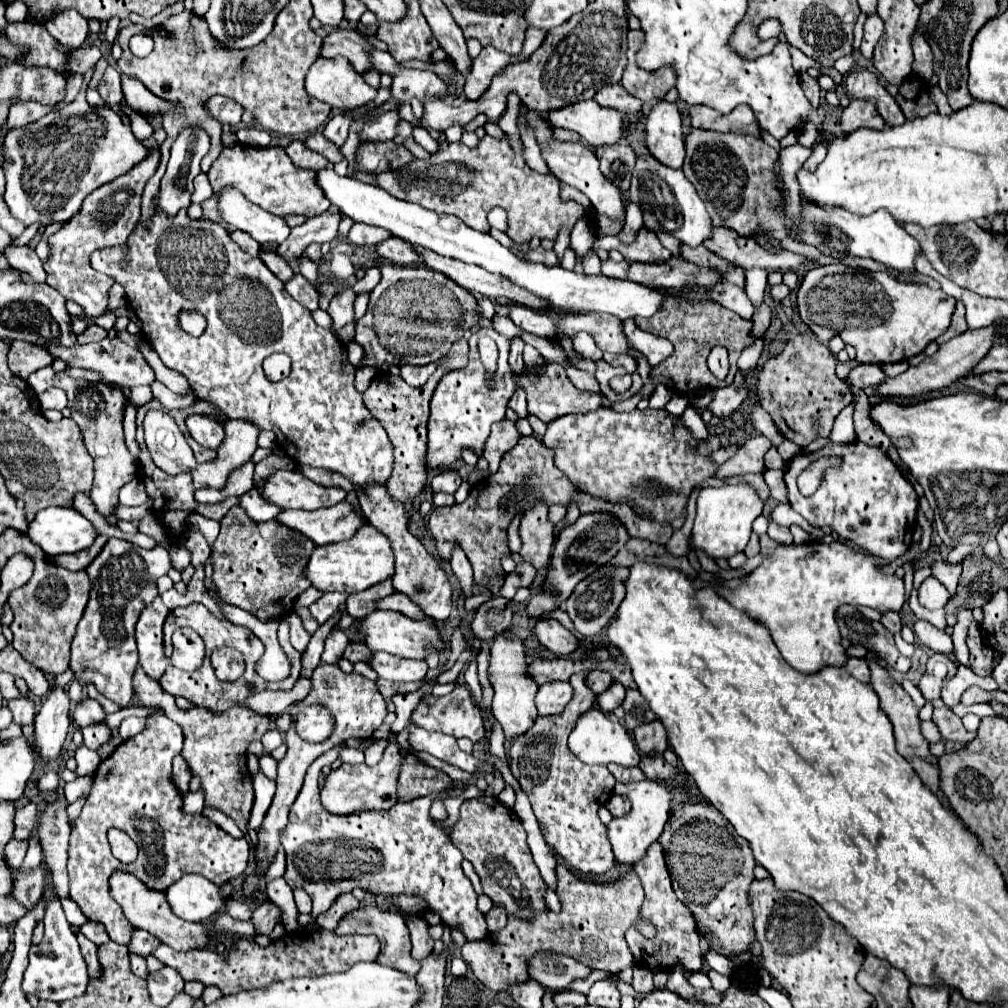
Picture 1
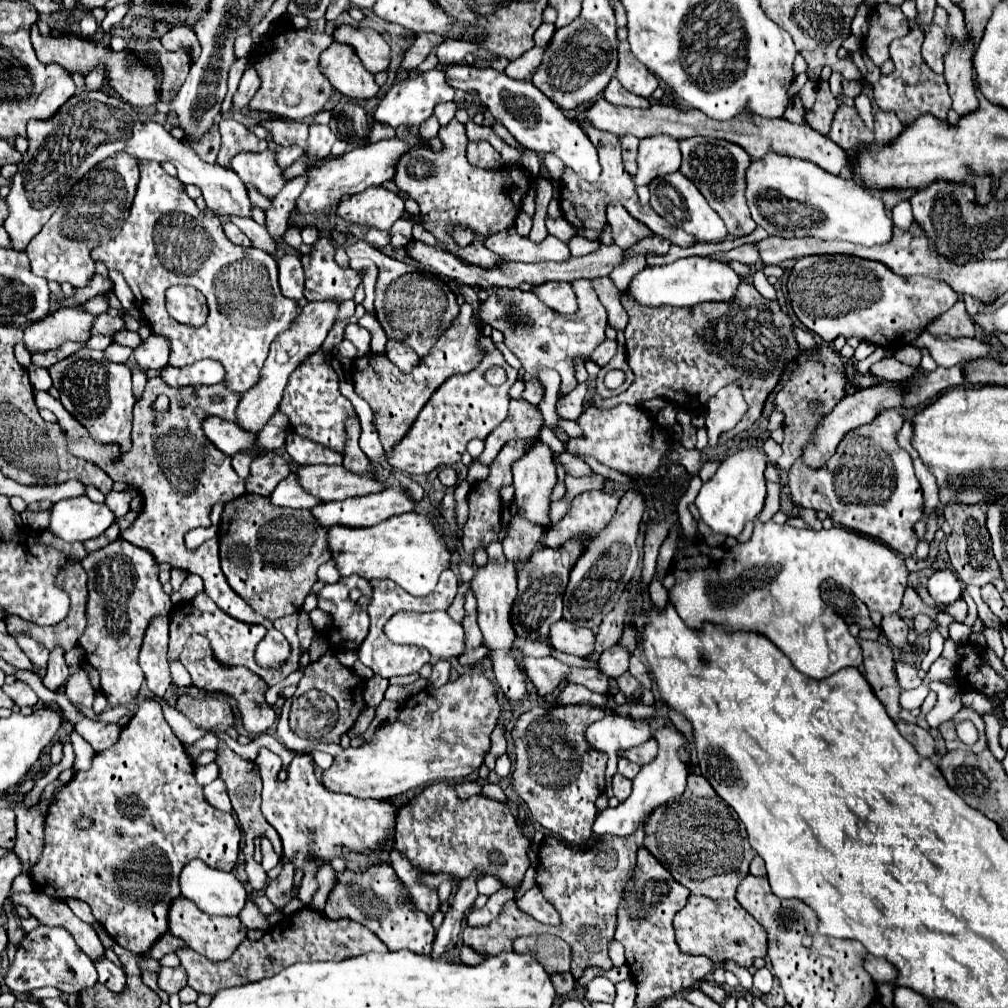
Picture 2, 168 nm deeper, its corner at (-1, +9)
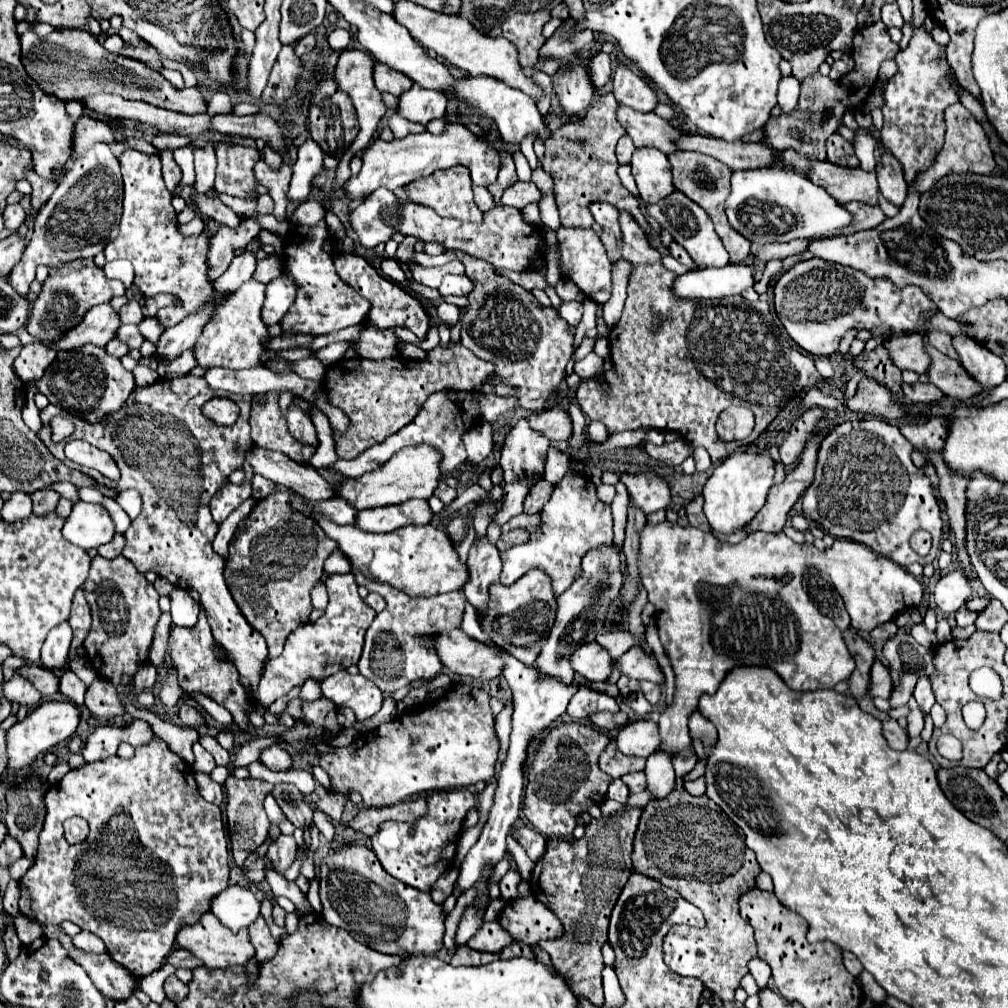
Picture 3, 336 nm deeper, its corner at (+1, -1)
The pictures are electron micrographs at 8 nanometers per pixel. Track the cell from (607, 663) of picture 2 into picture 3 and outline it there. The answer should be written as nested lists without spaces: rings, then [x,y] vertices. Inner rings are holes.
[[[631,647],[619,659],[613,661],[613,669],[631,679],[645,679],[653,683],[663,683],[663,673],[655,659],[651,659],[641,647]]]

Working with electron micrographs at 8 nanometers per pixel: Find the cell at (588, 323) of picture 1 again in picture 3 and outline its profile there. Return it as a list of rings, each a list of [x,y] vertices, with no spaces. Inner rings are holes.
[[[445,251],[437,257],[427,253],[415,253],[413,261],[423,267],[433,267],[437,261],[459,259],[465,265],[467,277],[477,285],[469,293],[467,317],[461,329],[461,343],[477,357],[495,363],[497,395],[517,395],[525,411],[541,413],[553,407],[553,395],[565,379],[565,365],[573,351],[575,335],[569,333],[567,321],[557,315],[553,307],[543,307],[523,287],[511,283],[507,277],[495,273],[493,265],[483,259],[465,255],[461,251]],[[499,381],[505,383],[499,383]],[[511,387],[517,387],[513,391]]]

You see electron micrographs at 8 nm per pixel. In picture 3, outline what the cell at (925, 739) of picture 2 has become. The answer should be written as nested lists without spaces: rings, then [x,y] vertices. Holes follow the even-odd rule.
[[[895,719],[883,723],[883,735],[885,735],[891,749],[895,749],[895,751],[909,749],[909,735],[903,727],[899,727],[899,723]]]

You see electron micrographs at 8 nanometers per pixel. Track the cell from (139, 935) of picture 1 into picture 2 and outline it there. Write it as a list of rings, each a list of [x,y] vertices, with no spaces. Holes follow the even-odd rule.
[[[165,933],[165,935],[151,947],[149,957],[151,957],[151,959],[161,959],[163,955],[175,953],[175,951],[179,951],[179,949],[183,949],[183,947],[185,947],[185,943],[181,943],[181,939],[177,939],[177,937],[171,935],[171,933]]]

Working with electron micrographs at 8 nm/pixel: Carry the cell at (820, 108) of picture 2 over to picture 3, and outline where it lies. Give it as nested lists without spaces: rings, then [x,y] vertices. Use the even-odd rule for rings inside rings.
[[[879,21],[879,23],[871,23],[863,29],[859,29],[855,33],[851,53],[853,53],[855,67],[839,81],[831,81],[829,77],[823,77],[821,73],[813,73],[811,77],[801,81],[801,97],[799,97],[797,109],[791,115],[781,113],[779,119],[771,117],[767,121],[767,125],[765,125],[765,143],[767,145],[771,145],[773,149],[779,149],[779,151],[793,147],[795,151],[799,151],[803,155],[809,155],[815,159],[825,159],[827,137],[837,131],[837,127],[843,119],[843,113],[847,109],[857,109],[865,103],[865,99],[869,97],[869,93],[873,91],[873,87],[877,83],[879,65],[885,59],[893,59],[899,53],[899,45],[891,41],[887,27],[883,25],[883,21]]]

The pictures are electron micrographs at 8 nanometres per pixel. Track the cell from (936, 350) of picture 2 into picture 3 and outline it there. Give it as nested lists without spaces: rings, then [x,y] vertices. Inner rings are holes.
[[[921,333],[897,337],[897,339],[885,341],[883,345],[887,347],[893,363],[901,371],[911,369],[911,371],[917,371],[917,373],[927,373],[927,369],[931,365],[931,357],[925,349],[925,337]]]

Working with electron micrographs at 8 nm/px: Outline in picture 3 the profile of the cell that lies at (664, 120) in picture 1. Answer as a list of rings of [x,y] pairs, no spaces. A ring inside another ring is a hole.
[[[637,149],[633,153],[631,167],[641,201],[657,203],[675,191],[669,159],[665,153],[659,153],[659,149]]]

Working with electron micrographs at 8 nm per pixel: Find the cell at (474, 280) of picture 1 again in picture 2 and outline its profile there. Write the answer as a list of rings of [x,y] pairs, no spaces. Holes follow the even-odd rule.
[[[551,281],[551,283],[543,283],[537,285],[533,289],[533,293],[545,301],[551,309],[561,311],[561,313],[575,313],[579,309],[577,305],[577,295],[571,287],[571,283],[565,281]]]

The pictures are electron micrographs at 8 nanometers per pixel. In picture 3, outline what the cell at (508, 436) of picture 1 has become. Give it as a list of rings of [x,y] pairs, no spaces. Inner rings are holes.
[[[553,407],[543,413],[527,413],[525,417],[535,431],[543,433],[543,437],[553,443],[565,441],[571,435],[571,419],[563,407]]]

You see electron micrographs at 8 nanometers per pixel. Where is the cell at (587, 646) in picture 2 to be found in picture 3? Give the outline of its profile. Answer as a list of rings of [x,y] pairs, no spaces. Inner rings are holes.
[[[595,641],[581,645],[569,661],[571,667],[589,681],[605,681],[611,675],[611,657]]]

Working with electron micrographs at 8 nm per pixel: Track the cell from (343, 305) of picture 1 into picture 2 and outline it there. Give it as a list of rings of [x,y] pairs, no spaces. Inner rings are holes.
[[[325,301],[325,303],[307,303],[301,313],[297,315],[297,319],[293,321],[293,325],[281,333],[273,343],[271,343],[271,351],[269,357],[259,373],[259,381],[257,385],[253,385],[249,391],[243,393],[241,403],[237,407],[237,423],[241,427],[245,427],[247,431],[261,431],[263,425],[271,419],[271,415],[277,411],[281,399],[283,399],[283,389],[289,381],[289,375],[309,357],[313,355],[321,343],[325,341],[329,329],[335,323],[335,315],[339,311],[339,305],[333,301]]]

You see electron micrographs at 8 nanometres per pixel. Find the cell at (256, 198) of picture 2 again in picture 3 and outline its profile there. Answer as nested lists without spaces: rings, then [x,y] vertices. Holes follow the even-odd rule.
[[[225,141],[217,143],[217,179],[215,189],[219,193],[227,193],[233,197],[241,197],[247,201],[257,201],[259,195],[255,189],[259,183],[255,181],[255,163],[261,159],[261,153],[253,147],[245,145],[229,145]]]

